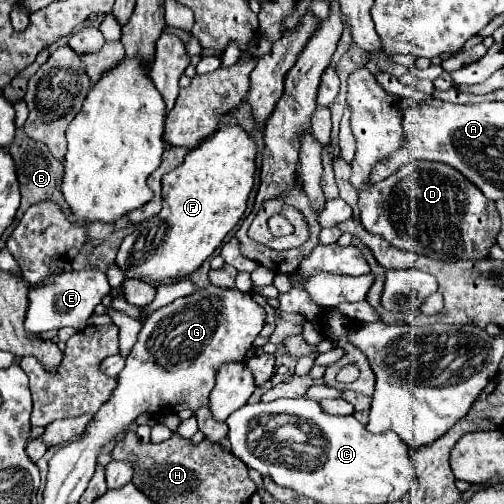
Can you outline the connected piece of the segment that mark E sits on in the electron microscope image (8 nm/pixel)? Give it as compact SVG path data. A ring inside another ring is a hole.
M80 269L80 271L64 271L62 275L48 277L40 287L30 289L30 305L26 313L26 331L44 333L58 331L62 327L84 329L88 317L94 313L94 307L102 301L106 293L110 293L110 283L106 273L98 269Z

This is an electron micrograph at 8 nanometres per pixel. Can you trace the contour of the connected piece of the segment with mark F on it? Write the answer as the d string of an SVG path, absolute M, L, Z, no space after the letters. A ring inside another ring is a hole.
M222 123L222 127L218 127L218 131L210 135L210 139L204 139L198 147L190 149L182 165L162 177L162 197L164 197L162 211L156 217L138 225L138 231L122 241L120 251L116 255L116 265L126 273L126 277L164 283L182 279L192 271L196 271L216 251L216 247L224 241L224 237L236 227L236 223L244 215L250 191L254 187L256 153L258 145L254 143L252 135L238 123L232 125Z

